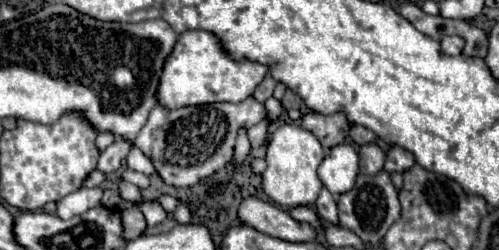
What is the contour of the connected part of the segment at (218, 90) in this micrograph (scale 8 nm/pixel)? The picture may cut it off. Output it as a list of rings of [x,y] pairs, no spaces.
[[[188,30],[178,36],[174,50],[164,62],[156,98],[158,104],[166,110],[212,102],[242,102],[252,96],[254,88],[264,80],[266,74],[268,68],[264,64],[254,64],[250,60],[232,60],[222,48],[222,42],[212,32]]]

